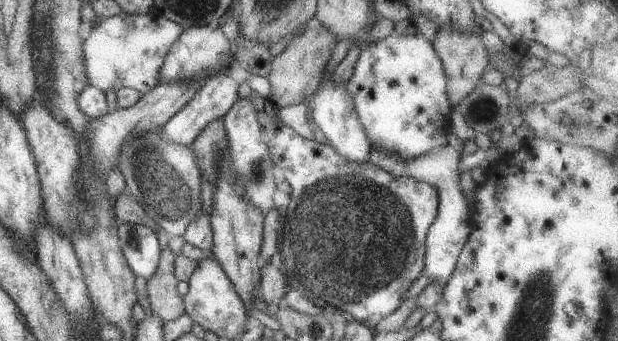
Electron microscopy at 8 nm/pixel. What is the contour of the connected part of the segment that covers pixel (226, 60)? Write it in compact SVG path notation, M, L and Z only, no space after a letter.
M192 26L181 33L181 36L171 47L159 71L160 83L191 82L198 78L211 78L218 74L227 74L234 65L234 55L231 53L231 41L223 34L220 27Z

